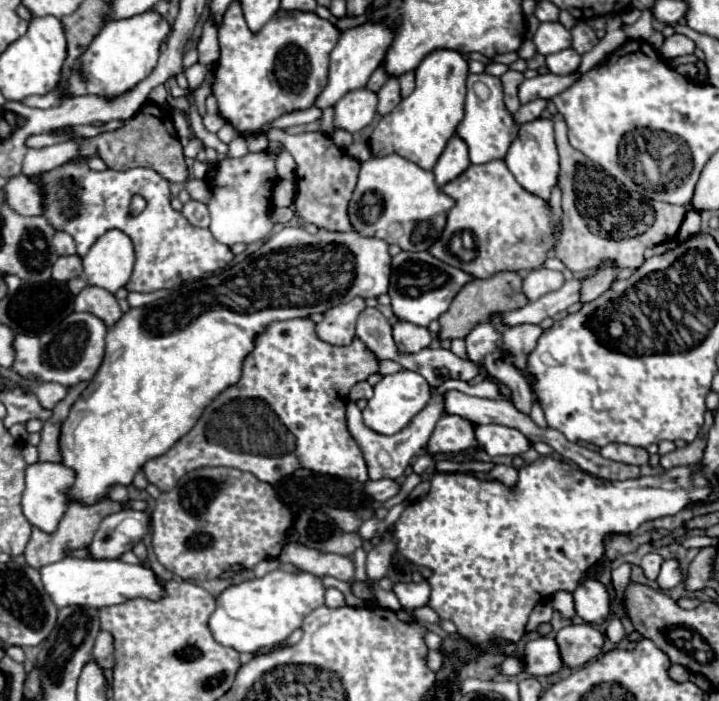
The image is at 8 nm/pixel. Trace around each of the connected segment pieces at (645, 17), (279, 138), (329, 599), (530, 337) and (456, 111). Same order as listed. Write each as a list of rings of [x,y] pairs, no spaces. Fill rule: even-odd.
[[[651,8],[643,10],[641,18],[639,18],[635,24],[623,26],[627,38],[633,38],[633,40],[649,40],[649,36],[655,32],[655,30],[653,30],[653,24],[651,24],[651,12],[649,12],[649,10],[651,10]]]
[[[269,130],[267,138],[279,142],[297,162],[297,196],[295,196],[297,214],[305,222],[315,224],[317,228],[337,232],[351,230],[351,224],[347,220],[347,204],[355,188],[359,162],[351,158],[345,150],[337,148],[329,136],[319,132],[291,136],[285,134],[283,130]]]
[[[329,588],[327,594],[325,594],[325,604],[329,608],[337,608],[337,606],[345,606],[345,600],[343,600],[343,594],[335,588]]]
[[[523,324],[523,328],[511,328],[503,332],[503,346],[501,352],[503,356],[519,370],[527,368],[527,356],[533,352],[539,336],[541,336],[539,326]]]
[[[435,50],[431,52],[415,70],[415,90],[411,96],[399,102],[399,106],[383,116],[369,140],[373,156],[383,158],[387,154],[399,154],[415,162],[423,170],[431,170],[441,156],[445,144],[455,134],[459,122],[463,120],[465,104],[465,78],[467,62],[455,50]]]

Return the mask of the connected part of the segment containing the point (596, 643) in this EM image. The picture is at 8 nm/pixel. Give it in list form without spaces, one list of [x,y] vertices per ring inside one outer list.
[[[569,624],[559,630],[555,640],[561,648],[565,666],[583,668],[589,660],[601,654],[605,636],[593,624]]]

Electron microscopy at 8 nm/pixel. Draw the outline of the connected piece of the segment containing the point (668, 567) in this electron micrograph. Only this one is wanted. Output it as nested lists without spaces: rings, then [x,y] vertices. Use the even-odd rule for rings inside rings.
[[[665,560],[657,578],[657,584],[661,590],[671,590],[675,588],[679,582],[683,580],[683,574],[679,570],[679,562],[677,560]]]

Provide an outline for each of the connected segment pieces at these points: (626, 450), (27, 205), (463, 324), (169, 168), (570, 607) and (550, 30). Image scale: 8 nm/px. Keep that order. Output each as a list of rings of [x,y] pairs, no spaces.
[[[607,444],[605,448],[601,448],[601,454],[609,460],[617,460],[623,464],[643,466],[649,462],[649,452],[645,448],[637,448],[629,444]]]
[[[21,174],[11,178],[3,188],[7,204],[21,216],[37,216],[41,214],[41,196],[39,186],[29,180],[29,176]]]
[[[499,272],[499,276],[487,278],[487,280],[471,280],[471,284],[463,286],[463,292],[455,296],[451,302],[451,308],[439,316],[439,340],[453,340],[453,338],[465,338],[477,324],[489,322],[495,314],[507,312],[507,310],[519,310],[527,304],[527,296],[521,290],[521,278],[517,272]]]
[[[153,102],[143,104],[143,108],[133,118],[129,118],[121,130],[107,132],[97,138],[85,138],[85,140],[81,140],[81,146],[83,148],[77,158],[93,158],[93,152],[95,152],[113,170],[129,170],[129,168],[137,168],[137,166],[147,166],[147,168],[153,168],[155,172],[159,172],[169,182],[185,182],[189,178],[189,172],[185,166],[185,156],[183,156],[183,146],[179,144],[171,114],[161,110]]]
[[[557,592],[555,596],[551,596],[551,608],[559,612],[565,620],[571,620],[575,616],[575,602],[569,592]]]
[[[541,22],[533,36],[533,42],[539,54],[555,54],[571,46],[571,32],[561,22]]]

